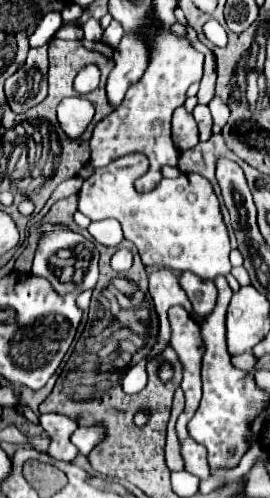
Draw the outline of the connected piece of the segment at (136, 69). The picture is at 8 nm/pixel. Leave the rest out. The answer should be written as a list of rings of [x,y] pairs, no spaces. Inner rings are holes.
[[[125,33],[121,43],[115,49],[115,67],[107,79],[107,97],[117,107],[127,89],[141,79],[145,67],[149,65],[149,39],[141,39],[141,35]]]

